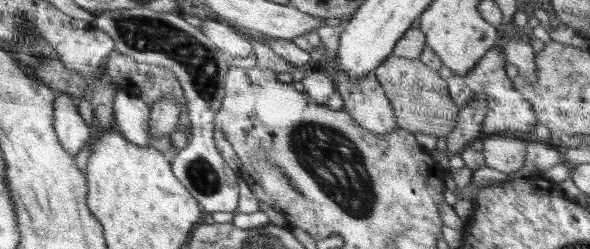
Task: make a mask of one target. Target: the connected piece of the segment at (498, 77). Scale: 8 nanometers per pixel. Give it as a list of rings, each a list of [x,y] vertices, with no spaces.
[[[425,46],[425,50],[421,52],[418,60],[425,64],[425,66],[431,68],[431,70],[437,72],[437,75],[441,76],[445,83],[447,83],[447,89],[449,89],[449,97],[451,101],[457,105],[457,109],[469,107],[479,95],[483,95],[487,99],[487,112],[482,122],[482,130],[485,134],[500,134],[507,133],[509,130],[521,130],[523,132],[529,132],[534,136],[533,127],[538,121],[533,114],[531,104],[522,98],[519,92],[514,90],[512,82],[507,77],[505,67],[508,64],[507,60],[502,55],[502,52],[491,49],[483,58],[481,58],[479,64],[475,66],[473,72],[465,76],[459,76],[453,73],[451,70],[435,56],[435,52]]]

